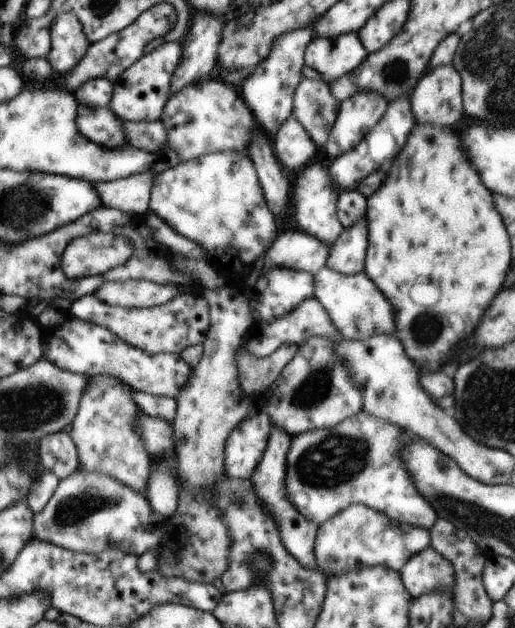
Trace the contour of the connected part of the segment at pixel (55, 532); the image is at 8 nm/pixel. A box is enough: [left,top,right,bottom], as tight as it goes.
[34,470,165,556]

